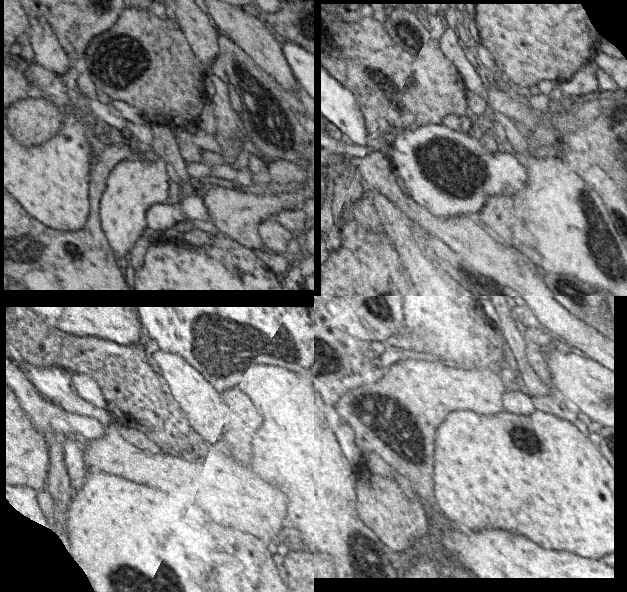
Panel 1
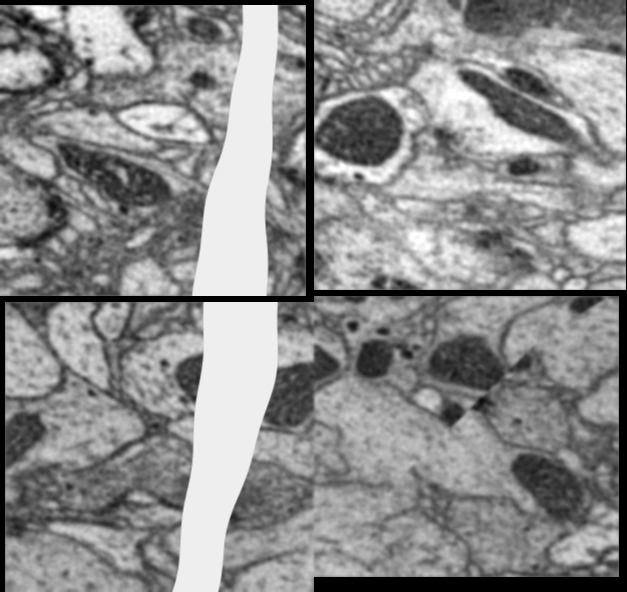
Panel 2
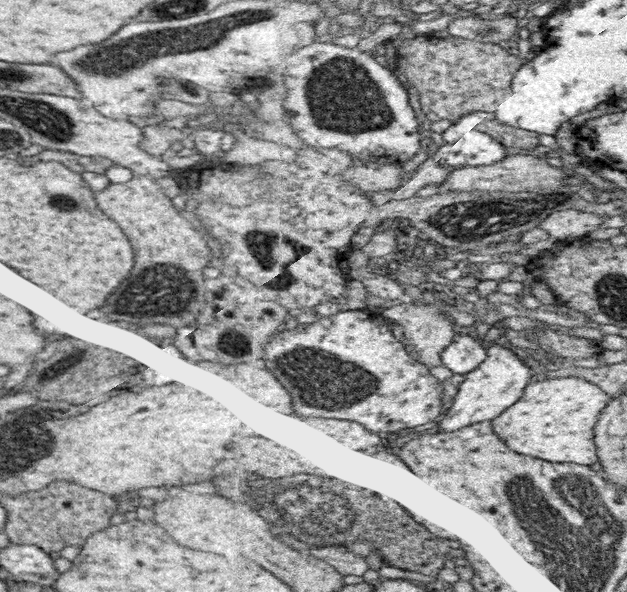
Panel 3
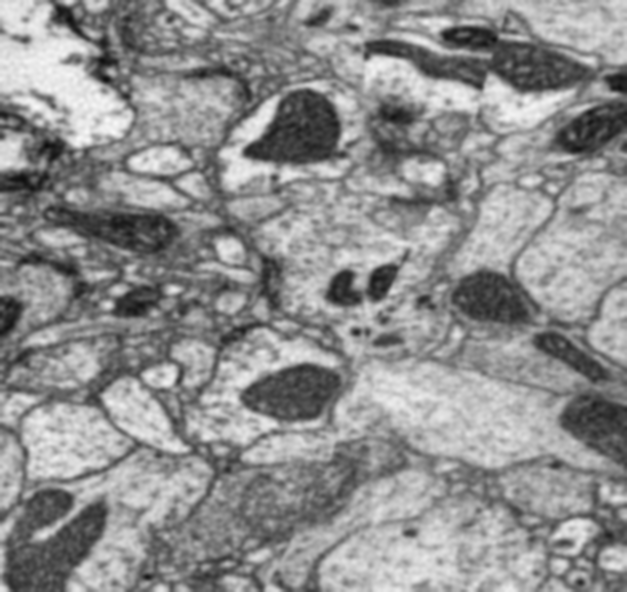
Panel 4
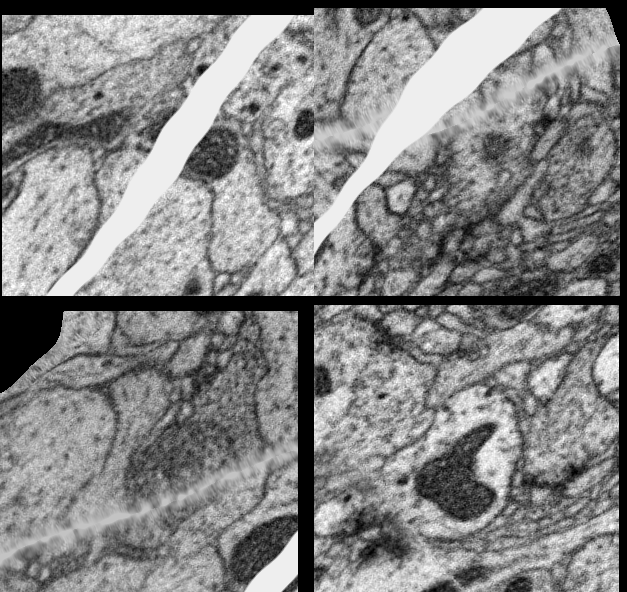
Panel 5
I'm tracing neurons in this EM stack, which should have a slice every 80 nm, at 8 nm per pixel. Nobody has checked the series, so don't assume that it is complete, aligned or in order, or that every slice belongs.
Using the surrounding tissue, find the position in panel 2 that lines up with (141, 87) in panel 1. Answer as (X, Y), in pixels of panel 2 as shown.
(0, 225)

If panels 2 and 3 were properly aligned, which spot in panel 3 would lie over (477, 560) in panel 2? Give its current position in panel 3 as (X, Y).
(65, 543)

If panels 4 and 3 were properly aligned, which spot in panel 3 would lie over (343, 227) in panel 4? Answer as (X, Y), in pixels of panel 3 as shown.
(299, 196)

